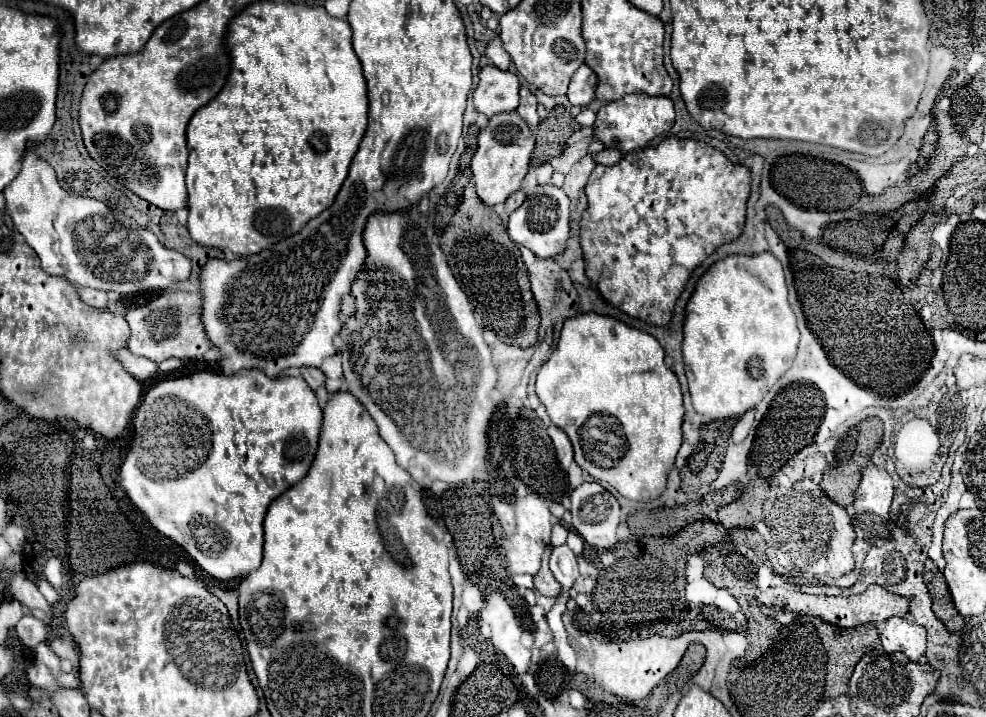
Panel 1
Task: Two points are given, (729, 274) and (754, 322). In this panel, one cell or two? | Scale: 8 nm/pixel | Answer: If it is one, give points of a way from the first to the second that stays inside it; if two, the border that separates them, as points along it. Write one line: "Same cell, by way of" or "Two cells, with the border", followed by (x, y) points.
Same cell, by way of (737, 299)

